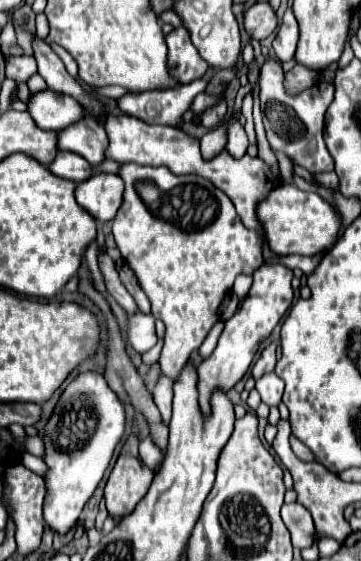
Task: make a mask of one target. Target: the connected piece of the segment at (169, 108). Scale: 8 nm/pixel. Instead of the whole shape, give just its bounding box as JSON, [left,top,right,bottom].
[118,72,216,128]

